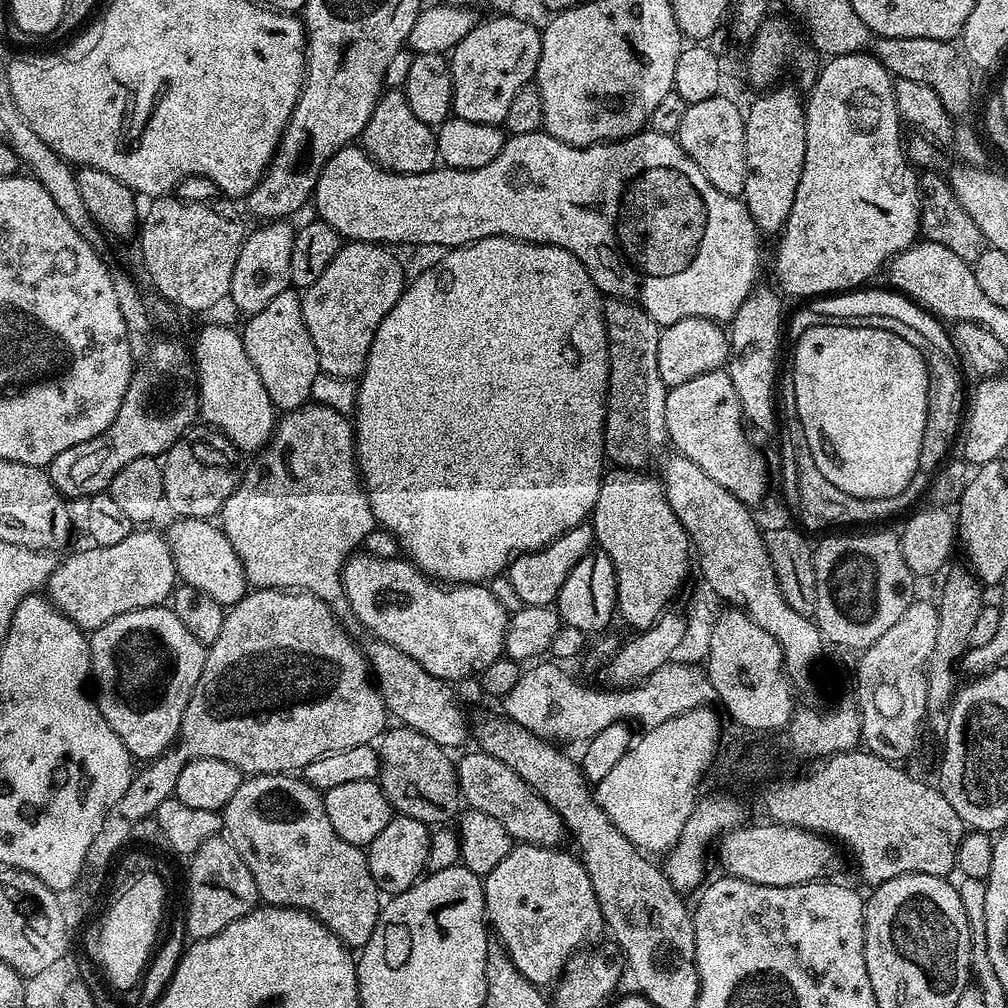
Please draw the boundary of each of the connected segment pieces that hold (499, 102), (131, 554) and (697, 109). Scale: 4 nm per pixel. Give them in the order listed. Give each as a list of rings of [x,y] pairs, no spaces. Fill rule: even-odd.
[[[496,14],[493,20],[481,19],[462,42],[452,49],[450,63],[452,66],[452,111],[466,122],[482,122],[483,124],[503,125],[508,114],[510,102],[518,90],[533,83],[536,67],[542,54],[541,29],[530,22],[519,21],[509,14]]]
[[[133,530],[115,546],[87,546],[61,559],[48,579],[47,599],[85,630],[98,629],[130,610],[161,607],[177,587],[178,577],[167,539],[148,531],[152,530]]]
[[[717,94],[706,102],[689,104],[682,126],[676,131],[682,150],[706,174],[706,182],[722,194],[743,197],[746,186],[746,142],[744,141],[745,113],[730,97]]]

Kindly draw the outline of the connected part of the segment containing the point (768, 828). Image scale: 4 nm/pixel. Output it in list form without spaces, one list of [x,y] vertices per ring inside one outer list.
[[[775,822],[733,829],[719,839],[720,864],[725,873],[762,886],[798,886],[819,881],[828,872],[834,856],[833,843],[817,832],[807,832]]]

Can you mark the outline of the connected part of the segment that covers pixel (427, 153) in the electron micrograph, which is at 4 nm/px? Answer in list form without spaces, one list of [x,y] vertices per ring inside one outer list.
[[[388,90],[381,95],[374,106],[374,114],[370,114],[370,122],[364,127],[362,147],[374,163],[400,176],[420,178],[438,164],[435,131],[410,110],[410,102],[400,90]]]

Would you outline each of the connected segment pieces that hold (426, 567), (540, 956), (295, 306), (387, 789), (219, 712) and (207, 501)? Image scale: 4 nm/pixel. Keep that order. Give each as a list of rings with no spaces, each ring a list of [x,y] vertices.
[[[491,236],[485,240],[475,240],[472,244],[463,244],[460,248],[445,251],[441,256],[444,257],[437,264],[430,265],[413,284],[411,281],[405,287],[394,310],[390,310],[390,314],[386,314],[386,318],[382,318],[382,322],[374,334],[374,342],[370,346],[370,354],[366,358],[366,366],[359,377],[356,389],[354,409],[356,462],[377,525],[381,529],[385,528],[386,531],[393,532],[400,539],[400,544],[404,547],[403,555],[411,560],[417,568],[429,574],[435,574],[441,581],[478,584],[491,581],[493,577],[501,575],[508,565],[522,553],[536,552],[539,548],[544,548],[550,542],[554,542],[562,534],[566,534],[566,530],[585,523],[591,517],[594,506],[598,502],[600,482],[604,479],[606,471],[604,455],[604,409],[608,395],[608,331],[604,325],[606,304],[602,299],[600,289],[590,278],[586,266],[582,266],[582,262],[578,262],[578,258],[574,258],[574,254],[570,254],[570,250],[562,250],[552,244],[527,244],[525,240],[509,240],[506,236]]]
[[[517,843],[510,854],[506,854],[506,858],[502,858],[502,862],[498,862],[498,866],[483,877],[487,923],[510,954],[516,969],[537,986],[555,985],[574,953],[583,949],[587,940],[594,939],[600,928],[602,932],[600,903],[594,894],[590,874],[584,869],[582,861],[562,849],[546,844]]]
[[[296,290],[278,294],[278,298],[273,298],[263,310],[251,313],[247,317],[248,325],[242,328],[246,354],[254,370],[258,370],[258,378],[272,407],[281,413],[293,412],[309,403],[314,378],[321,373],[318,350],[314,350],[314,342],[302,318],[300,298],[301,293]]]
[[[389,727],[378,740],[378,783],[393,809],[401,816],[409,816],[429,826],[444,826],[455,821],[462,808],[462,797],[456,764],[448,757],[451,755],[438,742],[426,738],[426,734],[413,728],[395,727]]]
[[[257,588],[249,591],[237,604],[231,605],[225,611],[222,630],[218,633],[218,638],[214,638],[214,642],[207,645],[198,686],[194,686],[194,694],[182,714],[178,746],[173,747],[162,756],[157,756],[147,766],[141,767],[144,768],[141,772],[139,769],[133,775],[126,794],[122,794],[120,799],[119,815],[124,816],[129,822],[154,816],[158,806],[175,793],[178,774],[182,774],[184,767],[194,759],[218,758],[222,762],[230,762],[244,774],[291,773],[293,770],[303,770],[307,764],[314,762],[314,758],[319,756],[325,756],[338,750],[350,750],[354,746],[372,744],[385,731],[386,725],[389,723],[387,720],[390,720],[390,713],[384,704],[384,697],[380,695],[373,677],[370,675],[368,658],[364,655],[361,645],[352,641],[352,635],[353,633],[345,628],[340,619],[333,614],[330,606],[326,606],[326,602],[322,602],[314,594],[303,590],[285,590],[283,588]]]
[[[196,426],[185,432],[180,439],[171,444],[162,457],[164,503],[167,511],[172,511],[171,515],[176,518],[207,520],[219,517],[226,498],[230,498],[230,494],[234,494],[234,490],[240,484],[242,468],[241,465],[236,465],[236,456],[238,457],[238,449],[228,441],[223,432],[211,426]]]

